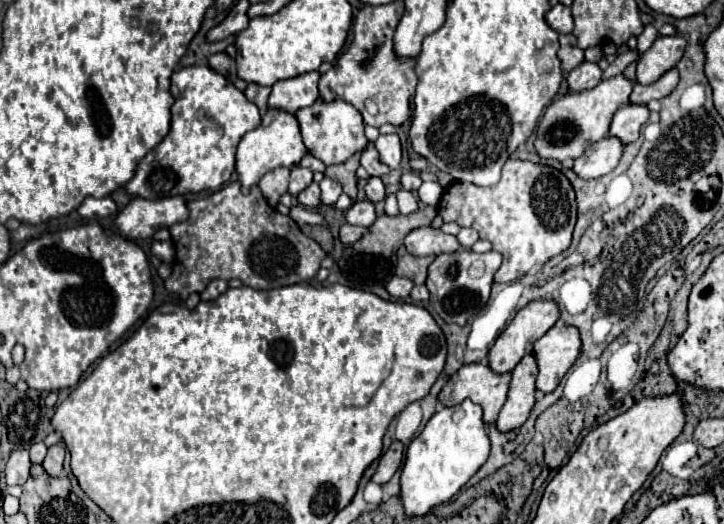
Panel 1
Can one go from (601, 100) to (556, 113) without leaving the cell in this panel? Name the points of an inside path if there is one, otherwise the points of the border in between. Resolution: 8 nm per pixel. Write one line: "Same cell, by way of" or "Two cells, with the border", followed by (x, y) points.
Same cell, by way of (599, 97)

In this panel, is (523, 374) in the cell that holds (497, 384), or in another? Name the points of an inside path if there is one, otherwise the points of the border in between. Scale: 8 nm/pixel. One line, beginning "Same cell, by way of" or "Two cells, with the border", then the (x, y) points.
Two cells, with the border (495, 424), (507, 399), (511, 373)

